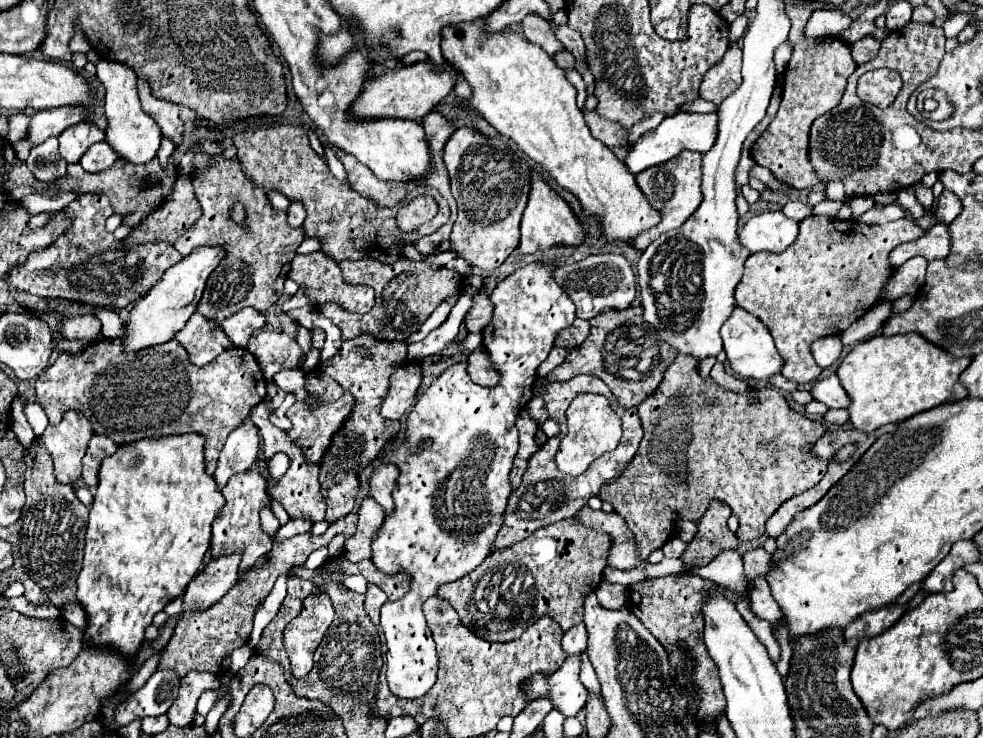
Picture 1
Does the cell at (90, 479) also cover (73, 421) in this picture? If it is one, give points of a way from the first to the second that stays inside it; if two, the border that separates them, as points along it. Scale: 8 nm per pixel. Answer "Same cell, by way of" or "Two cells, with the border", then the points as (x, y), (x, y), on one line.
Two cells, with the border (81, 478), (82, 459), (86, 454), (86, 449), (89, 445), (90, 439), (95, 434)

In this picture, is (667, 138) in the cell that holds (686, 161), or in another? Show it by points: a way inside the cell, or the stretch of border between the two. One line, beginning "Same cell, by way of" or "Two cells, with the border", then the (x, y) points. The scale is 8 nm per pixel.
Two cells, with the border (635, 176), (638, 176), (650, 167), (661, 165), (677, 157), (683, 150), (697, 151), (703, 154)

